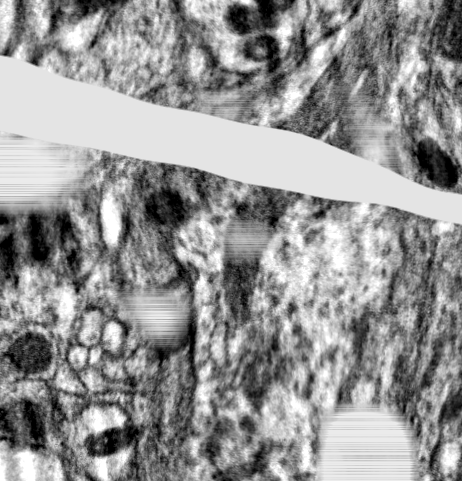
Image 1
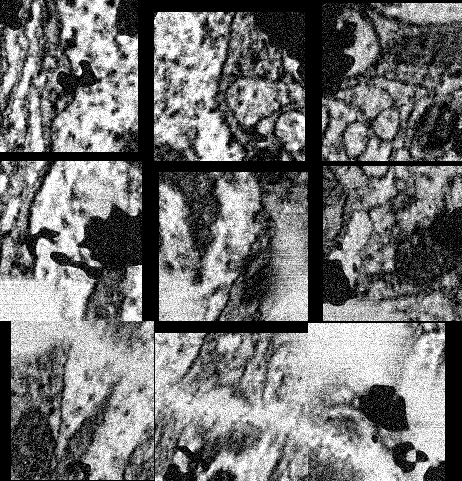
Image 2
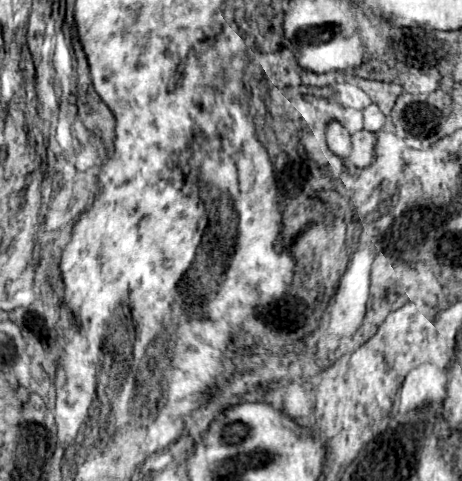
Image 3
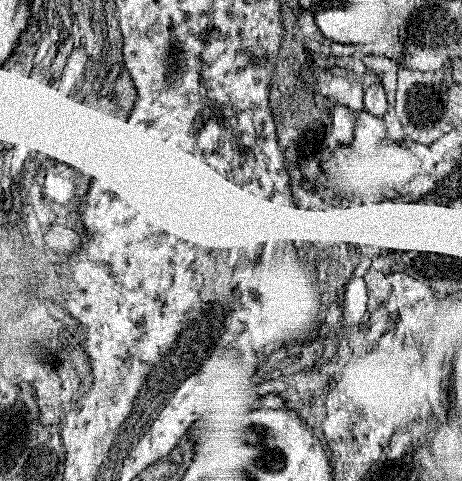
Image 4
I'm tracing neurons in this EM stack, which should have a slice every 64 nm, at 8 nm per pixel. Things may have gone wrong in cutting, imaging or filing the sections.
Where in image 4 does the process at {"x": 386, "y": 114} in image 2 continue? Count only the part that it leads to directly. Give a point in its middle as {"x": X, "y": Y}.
{"x": 376, "y": 99}

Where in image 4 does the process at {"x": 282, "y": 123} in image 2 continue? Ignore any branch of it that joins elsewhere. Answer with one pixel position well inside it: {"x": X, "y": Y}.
{"x": 344, "y": 92}

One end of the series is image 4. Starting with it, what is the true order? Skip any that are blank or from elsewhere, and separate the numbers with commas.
4, 1, 3, 2

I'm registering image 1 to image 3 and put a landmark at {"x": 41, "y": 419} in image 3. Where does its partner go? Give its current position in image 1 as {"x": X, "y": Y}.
{"x": 446, "y": 61}

